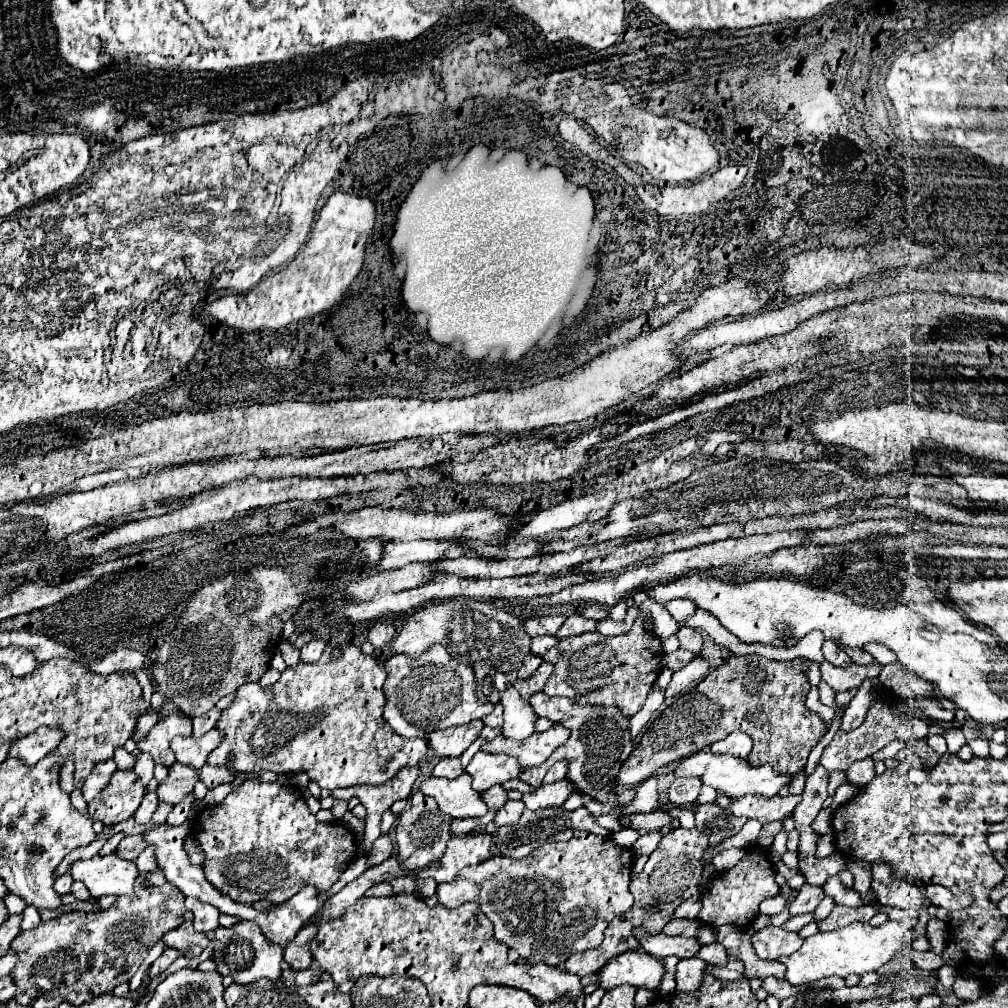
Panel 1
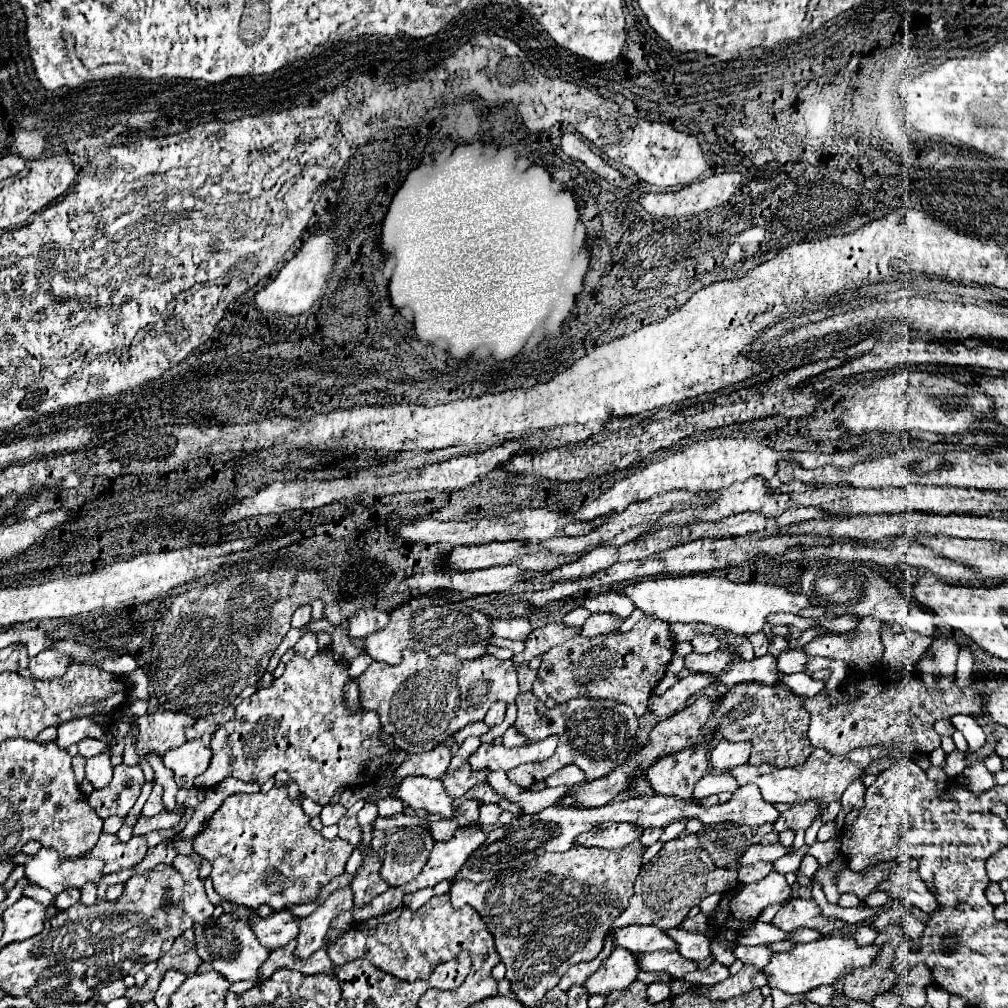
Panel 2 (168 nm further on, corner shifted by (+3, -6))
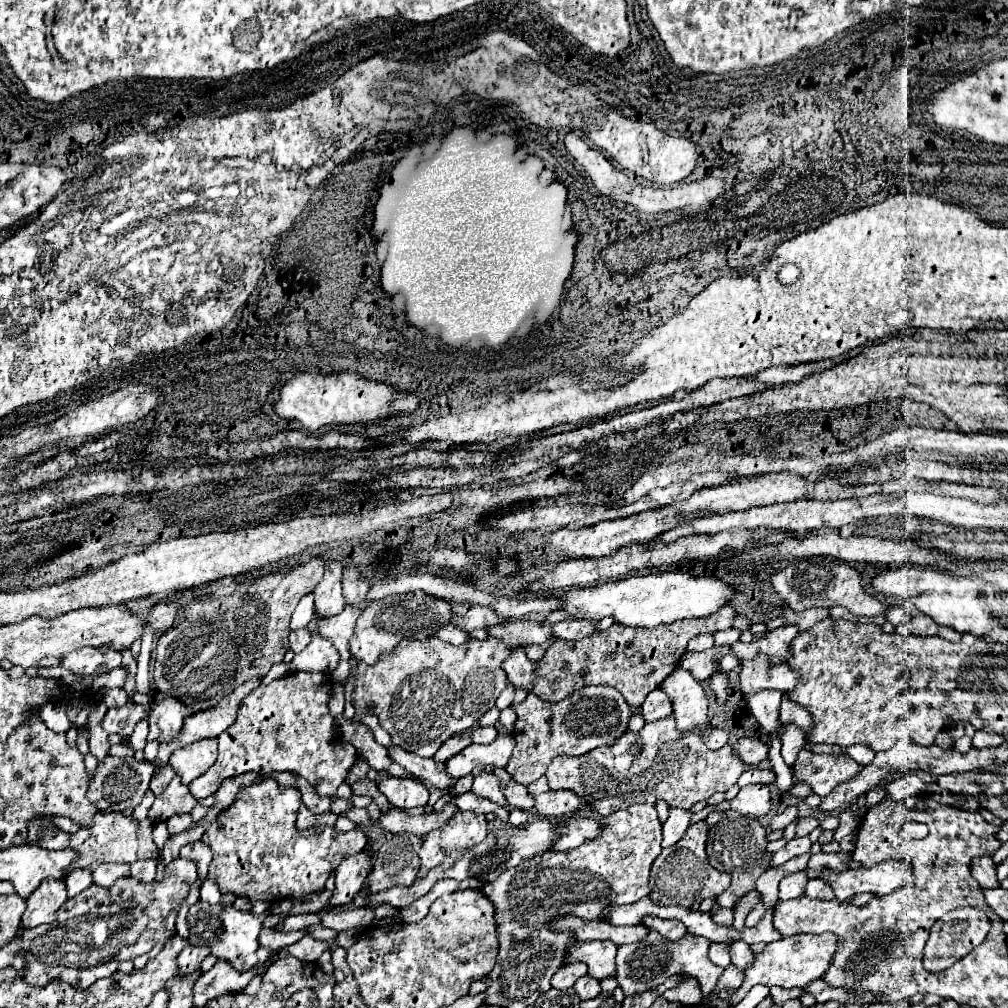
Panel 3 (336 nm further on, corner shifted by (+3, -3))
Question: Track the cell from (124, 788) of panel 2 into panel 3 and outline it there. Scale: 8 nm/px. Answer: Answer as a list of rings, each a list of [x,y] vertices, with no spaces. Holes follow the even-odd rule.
[[[110,756],[108,760],[102,760],[98,764],[94,776],[90,776],[86,796],[100,812],[122,812],[126,808],[136,808],[148,790],[148,782],[152,778],[152,772],[154,772],[154,764],[150,764],[146,760],[138,762],[136,758]]]

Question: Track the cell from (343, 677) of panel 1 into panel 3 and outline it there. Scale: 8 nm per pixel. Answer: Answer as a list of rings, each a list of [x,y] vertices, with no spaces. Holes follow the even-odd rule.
[[[294,672],[292,676],[284,676],[280,680],[274,680],[268,686],[260,686],[254,692],[250,692],[244,700],[242,706],[238,710],[238,718],[236,722],[218,736],[218,760],[208,768],[208,772],[204,772],[200,778],[196,778],[188,788],[190,794],[198,800],[204,800],[208,796],[212,796],[216,792],[216,788],[220,788],[220,784],[226,778],[232,776],[240,776],[244,772],[294,772],[302,778],[306,778],[320,796],[332,796],[336,792],[336,788],[346,780],[350,768],[356,762],[356,748],[352,744],[348,744],[348,748],[344,748],[342,744],[332,744],[332,732],[334,732],[334,716],[328,710],[328,696],[330,696],[330,688],[332,688],[332,678],[328,674],[322,672]]]

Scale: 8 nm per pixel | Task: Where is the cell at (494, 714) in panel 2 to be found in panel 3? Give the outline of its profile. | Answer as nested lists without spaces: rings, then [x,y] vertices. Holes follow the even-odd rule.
[[[508,684],[508,686],[504,688],[504,692],[498,696],[498,700],[496,700],[496,708],[498,708],[498,710],[504,710],[504,708],[512,706],[514,692],[516,692],[516,688],[512,688],[512,684]]]

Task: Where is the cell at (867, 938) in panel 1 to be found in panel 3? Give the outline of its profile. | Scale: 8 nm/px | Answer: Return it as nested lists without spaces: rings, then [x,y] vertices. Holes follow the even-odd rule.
[[[796,934],[786,936],[778,942],[768,944],[760,954],[756,954],[754,964],[744,970],[744,982],[736,990],[720,990],[718,998],[728,1002],[730,1006],[736,1006],[742,1002],[746,992],[750,992],[752,986],[764,984],[768,988],[780,986],[780,988],[806,988],[816,978],[822,978],[824,972],[830,966],[830,960],[836,952],[836,936],[834,934]]]

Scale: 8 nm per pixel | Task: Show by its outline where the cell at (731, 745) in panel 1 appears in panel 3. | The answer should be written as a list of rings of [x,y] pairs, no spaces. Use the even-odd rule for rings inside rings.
[[[740,738],[734,744],[734,750],[736,750],[736,754],[742,758],[742,762],[746,766],[756,766],[758,762],[768,758],[766,742],[758,740],[758,738]]]

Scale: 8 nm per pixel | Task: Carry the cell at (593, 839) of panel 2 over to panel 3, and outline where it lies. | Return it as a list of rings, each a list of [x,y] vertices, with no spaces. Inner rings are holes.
[[[574,814],[568,818],[568,824],[560,828],[560,836],[556,836],[556,844],[552,844],[550,850],[554,852],[572,850],[572,848],[578,848],[584,840],[596,838],[598,834],[600,834],[600,824],[596,820]]]

